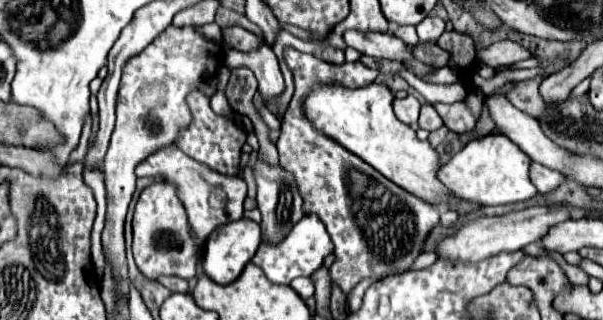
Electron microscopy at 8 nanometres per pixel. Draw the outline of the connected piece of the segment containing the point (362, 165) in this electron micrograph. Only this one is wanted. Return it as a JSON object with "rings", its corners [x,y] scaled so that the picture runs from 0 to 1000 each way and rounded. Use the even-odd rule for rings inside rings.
{"rings":[[[471,150],[471,194],[488,238],[488,300],[474,338],[464,431],[458,444],[464,481],[464,525],[481,538],[501,613],[501,656],[524,669],[554,763],[554,825],[547,831],[551,881],[577,925],[604,869],[633,875],[647,856],[673,850],[700,794],[713,719],[726,700],[726,656],[667,588],[640,563],[614,513],[527,413],[504,356],[504,306],[527,263],[567,263],[574,275],[600,275],[617,263],[627,238],[597,188],[567,206],[544,200],[517,169]]]}

